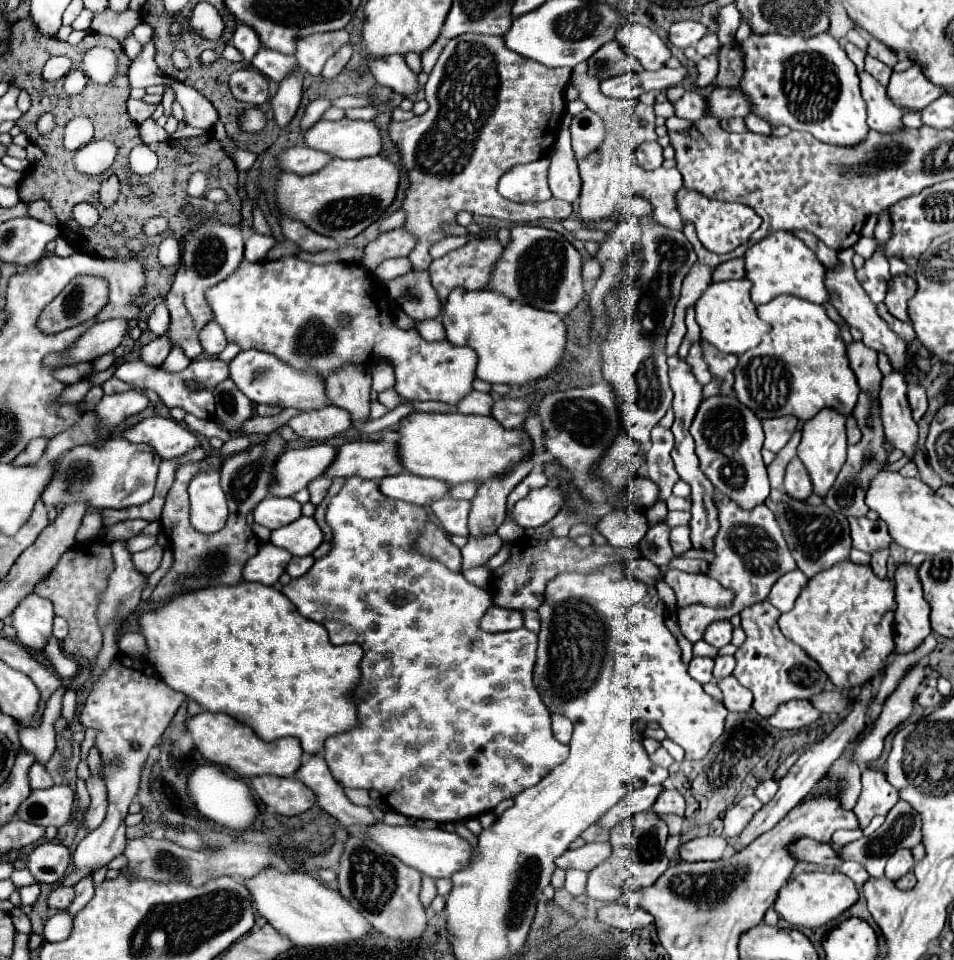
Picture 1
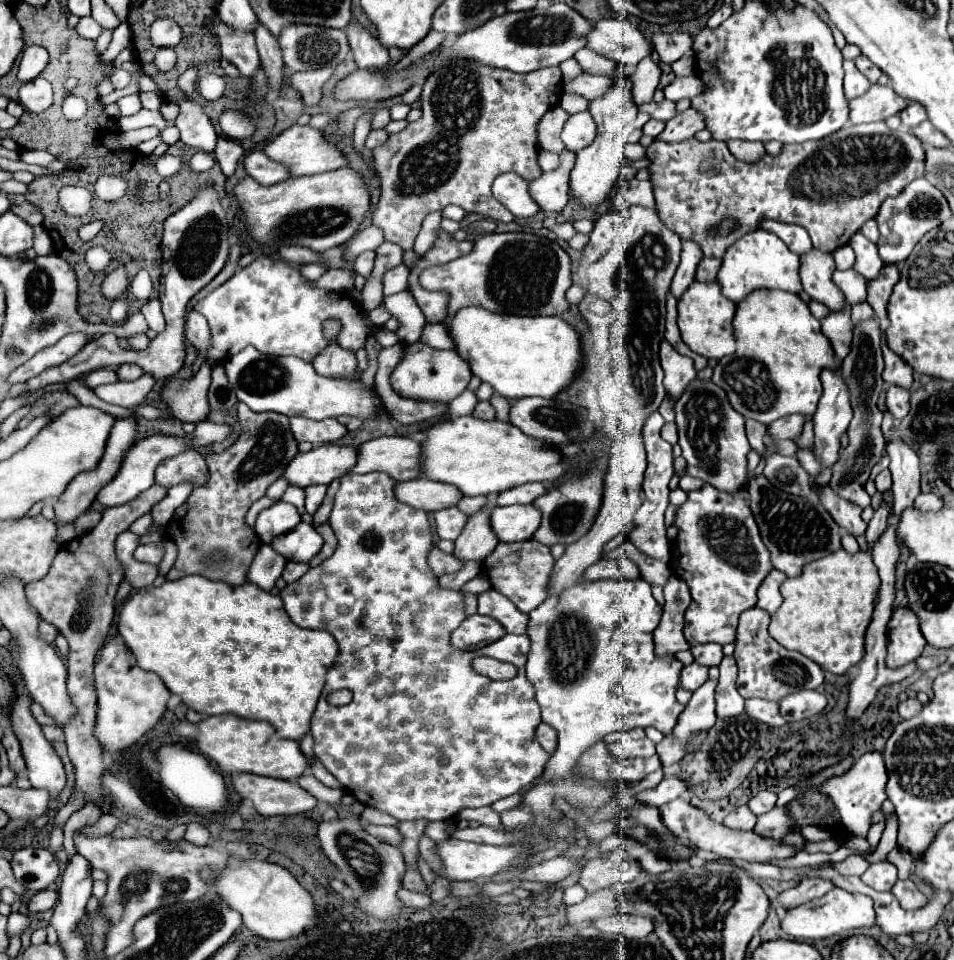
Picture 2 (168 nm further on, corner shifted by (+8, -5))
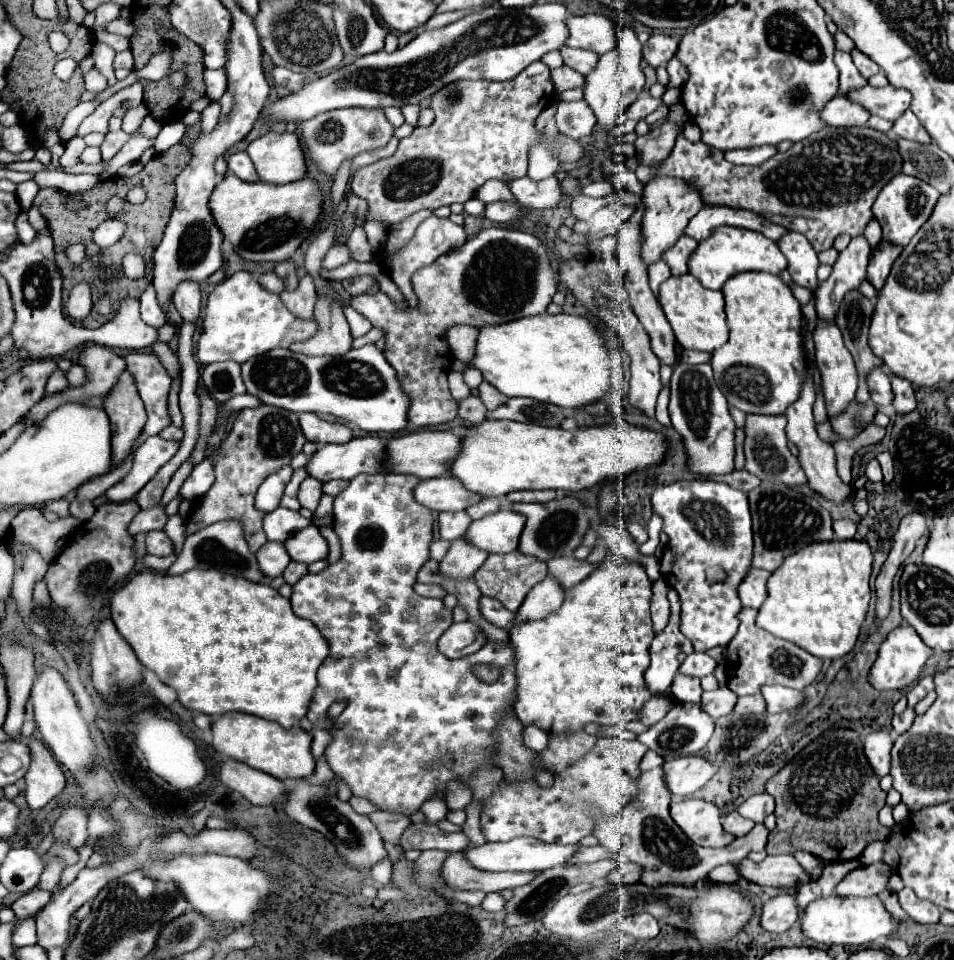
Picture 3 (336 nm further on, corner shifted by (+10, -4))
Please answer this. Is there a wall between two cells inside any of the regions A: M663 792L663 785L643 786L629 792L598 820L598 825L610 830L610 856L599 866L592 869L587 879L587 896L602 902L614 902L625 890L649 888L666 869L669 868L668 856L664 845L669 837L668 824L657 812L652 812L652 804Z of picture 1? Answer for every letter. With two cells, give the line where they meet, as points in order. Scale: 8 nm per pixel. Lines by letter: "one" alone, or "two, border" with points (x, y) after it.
A: two, border (650, 810), (631, 815), (617, 823), (610, 830)

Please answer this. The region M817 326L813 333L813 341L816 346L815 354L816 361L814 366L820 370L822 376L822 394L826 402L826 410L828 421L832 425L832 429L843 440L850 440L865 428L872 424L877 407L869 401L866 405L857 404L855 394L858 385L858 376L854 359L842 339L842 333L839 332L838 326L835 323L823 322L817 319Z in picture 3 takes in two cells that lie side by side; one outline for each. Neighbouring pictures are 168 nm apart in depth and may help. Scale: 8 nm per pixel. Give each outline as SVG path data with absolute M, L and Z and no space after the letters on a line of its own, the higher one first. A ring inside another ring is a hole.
M817 319L817 326L813 333L813 341L816 346L815 354L816 361L814 366L820 370L822 376L822 394L826 402L826 410L828 419L837 419L843 412L851 406L852 401L855 401L855 394L858 385L858 376L854 359L842 339L842 333L839 332L838 326L835 323L823 322Z
M852 401L849 409L840 417L828 421L841 439L850 440L857 437L861 431L865 431L869 424L872 424L876 412L877 407L871 401L864 406Z

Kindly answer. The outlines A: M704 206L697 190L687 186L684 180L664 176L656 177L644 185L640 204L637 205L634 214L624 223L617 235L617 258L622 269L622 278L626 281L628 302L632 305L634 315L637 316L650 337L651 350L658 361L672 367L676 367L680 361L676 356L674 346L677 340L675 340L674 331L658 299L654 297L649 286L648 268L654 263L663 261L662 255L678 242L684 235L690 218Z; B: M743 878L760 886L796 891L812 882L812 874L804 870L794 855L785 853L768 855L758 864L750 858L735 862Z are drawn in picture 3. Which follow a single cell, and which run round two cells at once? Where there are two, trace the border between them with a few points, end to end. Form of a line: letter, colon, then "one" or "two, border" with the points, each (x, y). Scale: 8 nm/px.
A: two, border (640, 204), (642, 209), (639, 213), (638, 221), (638, 258), (647, 268)
B: one

